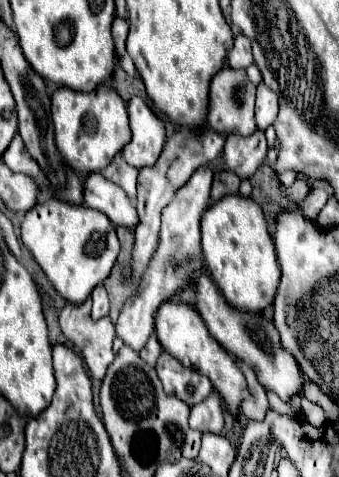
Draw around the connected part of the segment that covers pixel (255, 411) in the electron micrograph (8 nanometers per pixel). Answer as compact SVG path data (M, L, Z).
M240 363L240 369L248 381L248 387L250 387L250 397L242 401L242 413L248 417L248 419L254 419L254 421L262 421L270 409L268 405L268 399L266 399L266 389L258 383L254 371L246 365L246 363Z

